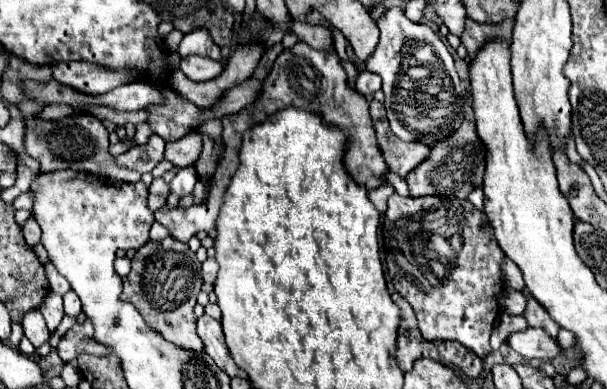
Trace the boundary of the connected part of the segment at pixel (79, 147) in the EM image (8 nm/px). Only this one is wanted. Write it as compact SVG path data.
M88 114L78 116L66 116L60 120L44 120L40 116L28 116L26 122L26 134L24 134L24 150L30 158L38 160L40 172L58 172L58 170L76 170L86 174L96 174L120 182L138 182L138 172L128 172L122 168L116 168L112 164L112 156L108 152L108 130L102 126L102 122Z

